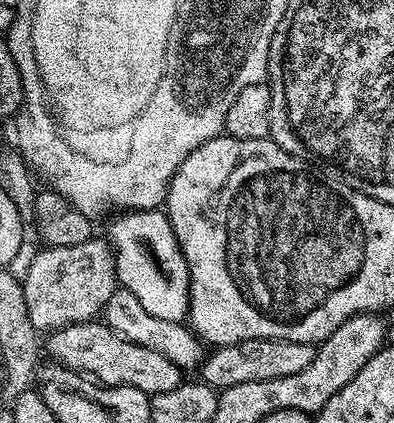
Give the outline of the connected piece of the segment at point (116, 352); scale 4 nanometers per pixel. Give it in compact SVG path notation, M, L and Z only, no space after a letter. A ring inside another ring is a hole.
M88 321L86 323L70 323L67 327L60 327L52 330L51 335L45 339L45 351L52 355L54 362L58 366L66 367L72 373L88 371L98 382L105 387L132 387L141 389L148 397L157 393L166 393L168 389L177 389L177 385L184 382L184 372L174 363L169 361L169 357L161 357L161 353L156 353L153 349L145 349L145 345L137 345L133 341L123 339L114 329L108 327L102 321Z

